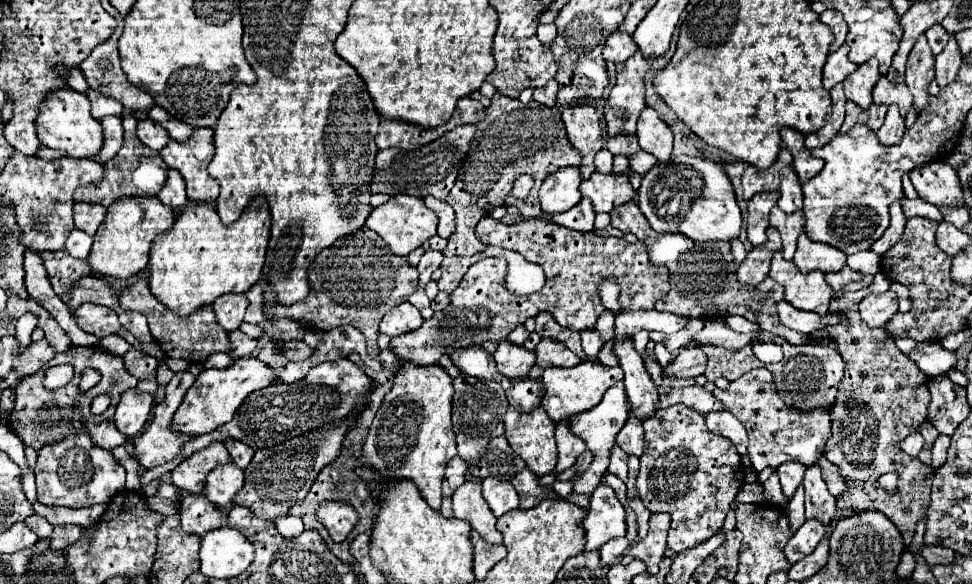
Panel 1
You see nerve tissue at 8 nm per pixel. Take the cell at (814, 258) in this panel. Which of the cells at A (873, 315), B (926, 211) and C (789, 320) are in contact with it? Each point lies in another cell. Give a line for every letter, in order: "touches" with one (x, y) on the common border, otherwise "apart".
A: apart
B: apart
C: apart

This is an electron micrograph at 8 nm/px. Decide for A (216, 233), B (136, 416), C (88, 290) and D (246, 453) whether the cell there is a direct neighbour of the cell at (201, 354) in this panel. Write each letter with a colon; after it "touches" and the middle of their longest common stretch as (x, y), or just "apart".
A: touches (169, 308)
B: apart
C: touches (118, 301)
D: apart

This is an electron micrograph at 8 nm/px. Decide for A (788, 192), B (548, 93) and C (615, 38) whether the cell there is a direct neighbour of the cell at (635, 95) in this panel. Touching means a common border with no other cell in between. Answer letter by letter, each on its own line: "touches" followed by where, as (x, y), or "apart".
A: apart
B: apart
C: touches (627, 58)

